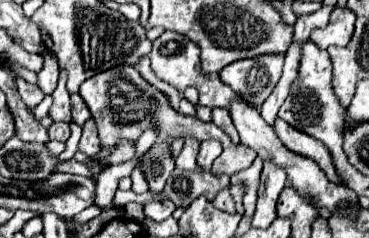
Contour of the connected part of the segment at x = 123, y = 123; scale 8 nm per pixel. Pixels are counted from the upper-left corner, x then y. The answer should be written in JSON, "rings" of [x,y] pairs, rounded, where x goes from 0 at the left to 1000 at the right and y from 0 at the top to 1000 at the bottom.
{"rings":[[[322,273],[322,282],[252,315],[230,349],[220,349],[214,399],[230,416],[236,450],[247,458],[252,500],[263,500],[263,534],[274,550],[268,576],[274,576],[274,601],[285,601],[285,618],[306,618],[306,601],[317,601],[317,584],[371,584],[393,542],[415,542],[453,601],[469,601],[485,576],[491,584],[523,576],[534,592],[588,584],[610,634],[577,676],[577,735],[648,727],[648,718],[669,710],[686,685],[686,668],[696,660],[686,626],[675,626],[653,601],[637,609],[626,592],[626,576],[610,550],[599,550],[588,525],[556,517],[534,492],[507,492],[507,483],[491,483],[485,466],[474,466],[463,450],[453,399],[442,382],[431,382],[425,366],[415,366],[404,340],[393,340],[360,273]]]}

